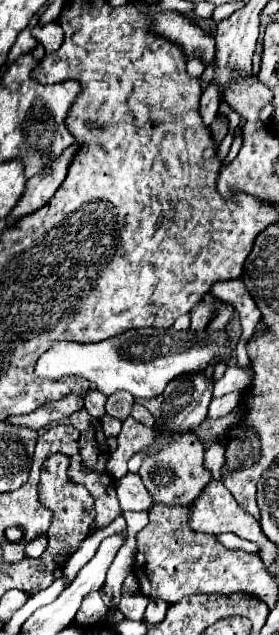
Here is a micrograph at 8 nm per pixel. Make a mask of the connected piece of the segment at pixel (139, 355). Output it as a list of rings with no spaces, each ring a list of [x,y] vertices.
[[[142,328],[128,330],[118,338],[108,338],[96,344],[58,342],[38,358],[34,372],[48,380],[58,380],[62,376],[84,376],[98,388],[98,392],[104,392],[106,396],[128,390],[134,398],[156,398],[174,378],[204,372],[212,362],[220,364],[230,358],[232,346],[228,330],[190,334],[174,328]]]

